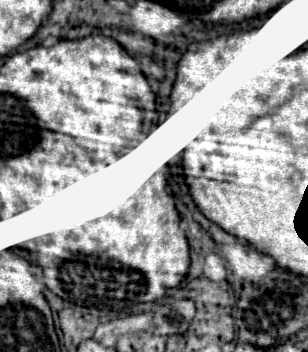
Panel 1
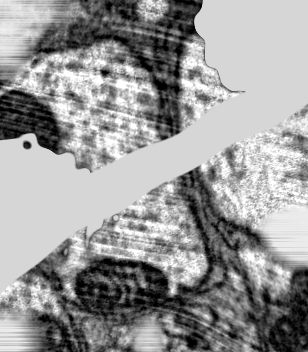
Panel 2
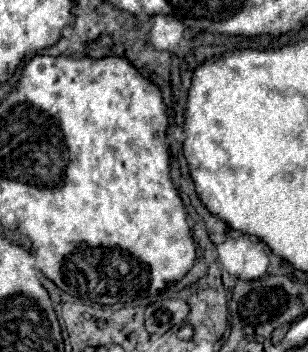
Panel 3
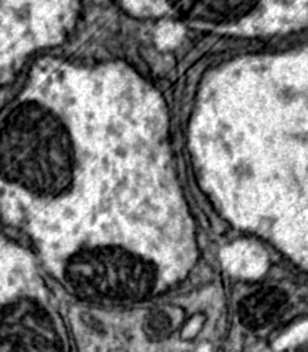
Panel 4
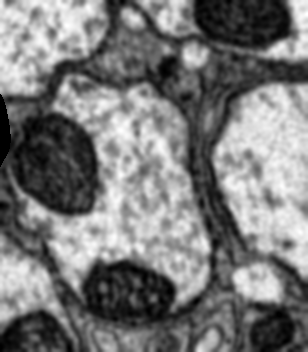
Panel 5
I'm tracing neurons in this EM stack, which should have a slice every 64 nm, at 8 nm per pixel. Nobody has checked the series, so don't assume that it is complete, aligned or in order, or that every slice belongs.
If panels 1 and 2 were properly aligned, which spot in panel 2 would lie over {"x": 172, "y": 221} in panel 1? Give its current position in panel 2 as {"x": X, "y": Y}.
{"x": 184, "y": 226}

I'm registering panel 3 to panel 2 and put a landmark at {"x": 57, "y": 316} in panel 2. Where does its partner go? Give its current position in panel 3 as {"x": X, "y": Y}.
{"x": 31, "y": 292}

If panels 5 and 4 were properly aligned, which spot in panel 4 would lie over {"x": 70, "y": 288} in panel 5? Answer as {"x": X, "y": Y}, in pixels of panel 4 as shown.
{"x": 58, "y": 275}

